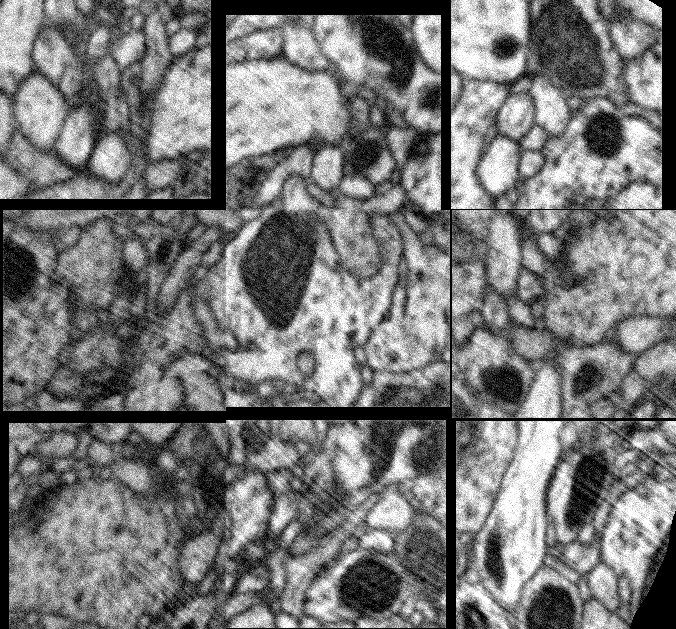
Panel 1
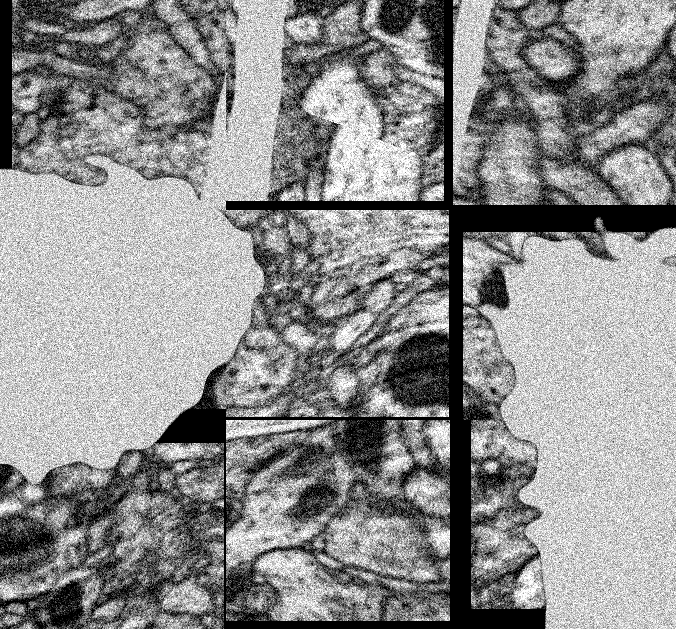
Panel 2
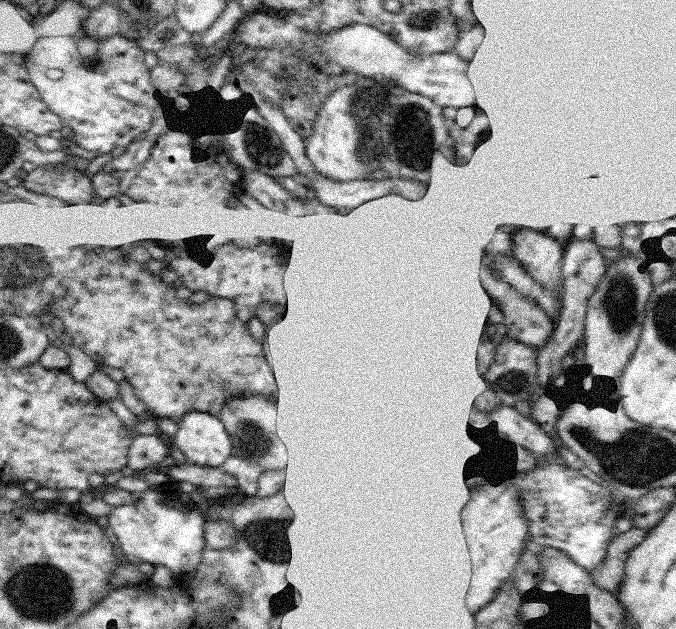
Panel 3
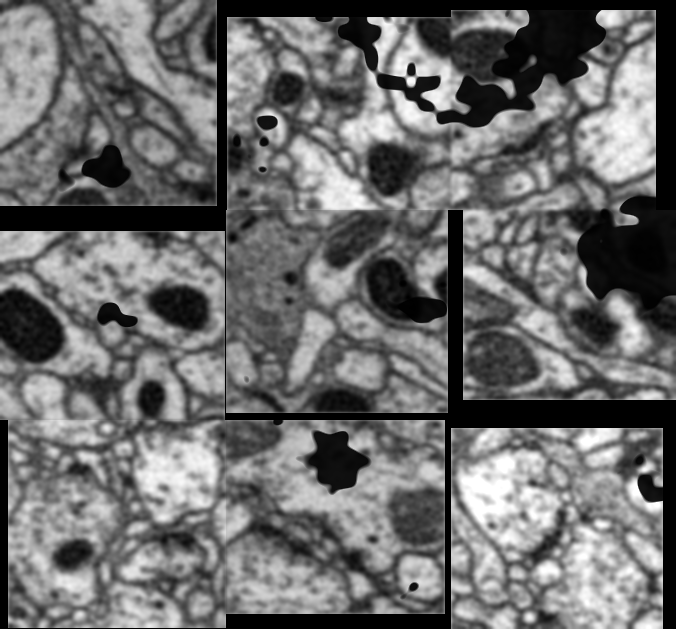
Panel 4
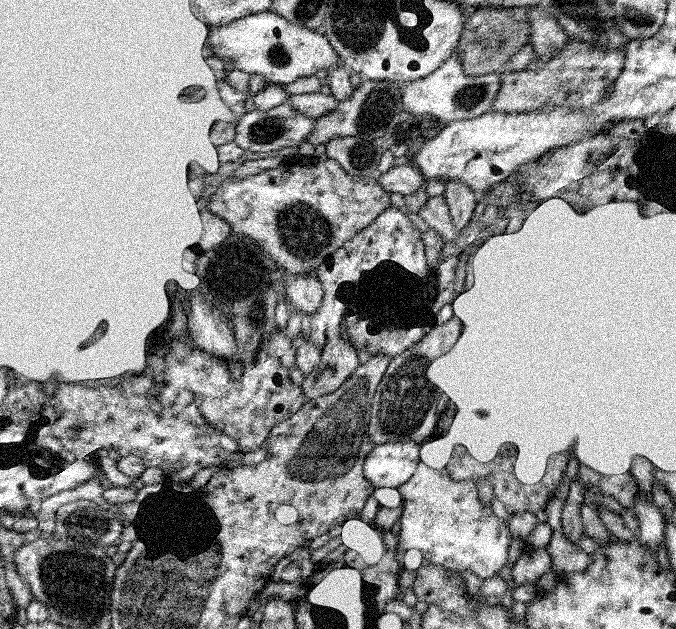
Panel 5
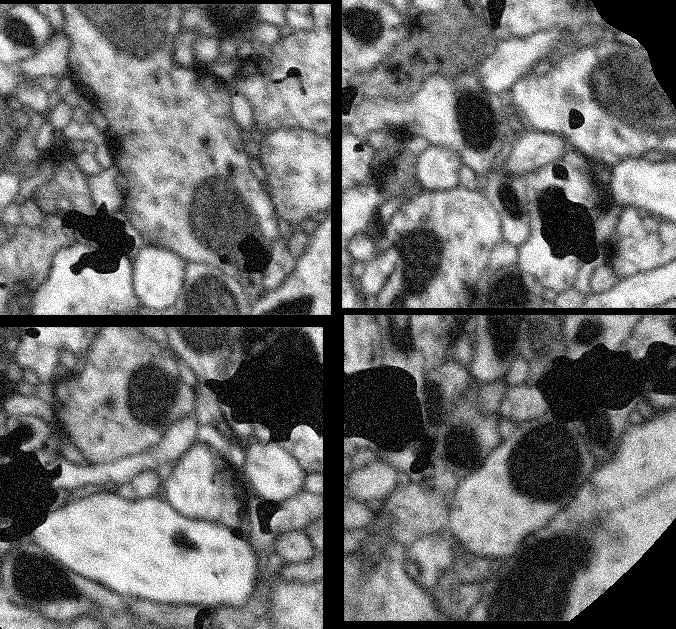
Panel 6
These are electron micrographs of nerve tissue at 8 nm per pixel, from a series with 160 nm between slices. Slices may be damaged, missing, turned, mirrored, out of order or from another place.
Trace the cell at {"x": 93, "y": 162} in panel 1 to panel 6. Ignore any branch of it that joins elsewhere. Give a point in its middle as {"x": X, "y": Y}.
{"x": 202, "y": 484}

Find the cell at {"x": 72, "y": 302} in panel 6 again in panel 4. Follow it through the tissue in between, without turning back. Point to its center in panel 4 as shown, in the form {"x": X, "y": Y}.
{"x": 177, "y": 469}

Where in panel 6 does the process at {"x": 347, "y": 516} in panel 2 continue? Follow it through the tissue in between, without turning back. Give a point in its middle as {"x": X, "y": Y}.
{"x": 438, "y": 167}

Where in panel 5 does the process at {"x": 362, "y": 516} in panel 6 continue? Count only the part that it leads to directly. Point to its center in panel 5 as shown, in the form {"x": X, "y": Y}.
{"x": 462, "y": 200}

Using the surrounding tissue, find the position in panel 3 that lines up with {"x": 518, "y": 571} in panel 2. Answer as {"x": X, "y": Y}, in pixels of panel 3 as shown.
{"x": 186, "y": 412}

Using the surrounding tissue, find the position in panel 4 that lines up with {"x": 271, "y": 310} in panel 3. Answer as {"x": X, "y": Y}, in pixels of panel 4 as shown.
{"x": 489, "y": 235}

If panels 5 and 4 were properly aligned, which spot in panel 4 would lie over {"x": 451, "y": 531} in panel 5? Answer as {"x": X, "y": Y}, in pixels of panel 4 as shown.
{"x": 171, "y": 471}

